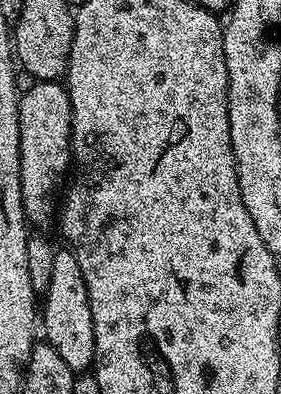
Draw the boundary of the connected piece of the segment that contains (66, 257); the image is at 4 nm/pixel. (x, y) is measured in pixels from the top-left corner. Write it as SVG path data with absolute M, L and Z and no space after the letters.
M54 250L55 265L51 265L51 281L43 293L43 331L44 342L50 343L67 361L75 373L85 373L93 366L95 357L95 325L91 317L91 301L87 285L83 281L83 269L73 256L72 250Z

